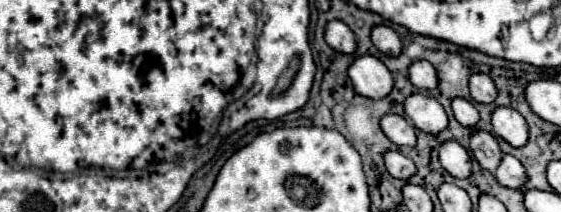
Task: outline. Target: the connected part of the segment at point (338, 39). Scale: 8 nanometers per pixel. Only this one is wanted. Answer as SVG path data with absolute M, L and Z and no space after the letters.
M333 20L333 22L327 24L325 42L327 42L333 50L343 52L343 54L353 54L355 48L357 48L355 34L351 32L351 28L349 28L347 24L341 24L339 20Z

